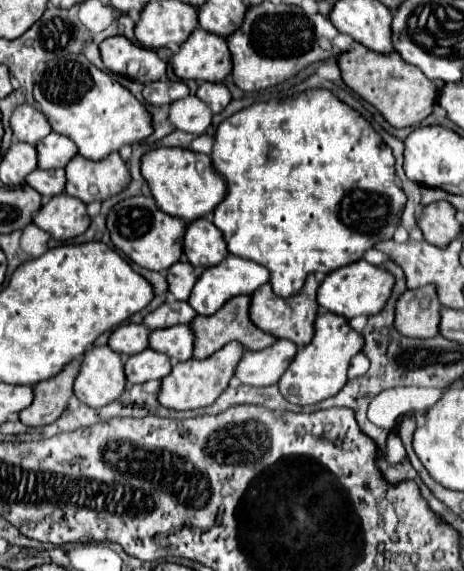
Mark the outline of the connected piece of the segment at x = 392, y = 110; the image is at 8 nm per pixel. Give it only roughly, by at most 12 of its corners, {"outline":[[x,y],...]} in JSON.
{"outline":[[357,42],[345,84],[395,128],[431,116],[445,86]]}

